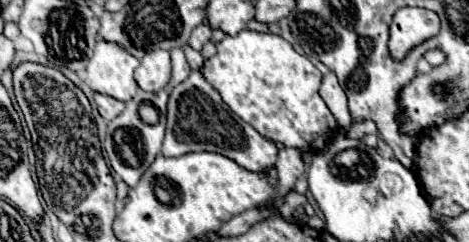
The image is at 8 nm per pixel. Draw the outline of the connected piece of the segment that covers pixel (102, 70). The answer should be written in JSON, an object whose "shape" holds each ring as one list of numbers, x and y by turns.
{"shape":[[99,41,87,67,87,85,119,101,129,101,137,93,139,85,133,79,133,71,139,61,115,43]]}

